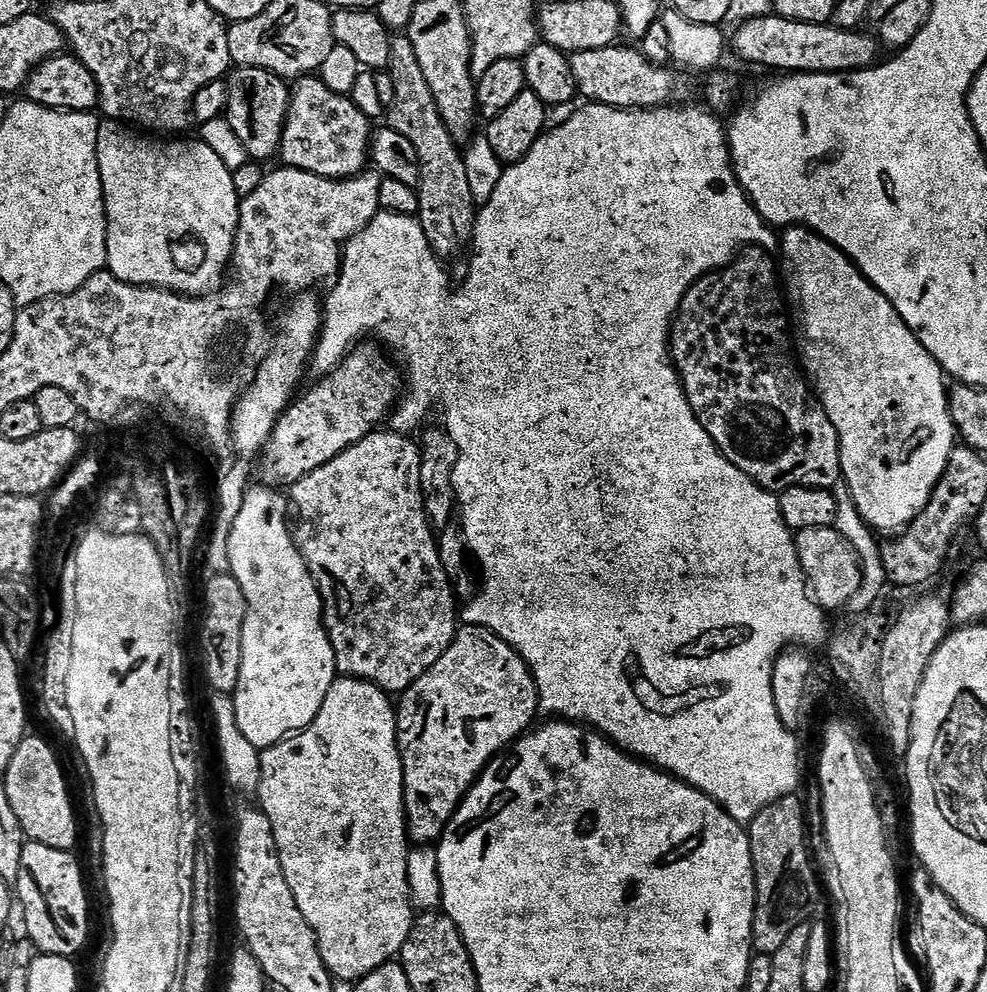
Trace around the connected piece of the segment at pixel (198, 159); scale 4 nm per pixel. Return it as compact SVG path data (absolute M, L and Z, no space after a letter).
M105 119L101 123L98 130L96 154L98 174L102 180L102 190L104 191L104 213L108 223L108 233L106 234L108 263L106 268L123 284L135 284L142 288L165 288L166 291L178 292L181 296L207 296L209 292L221 287L222 281L229 271L242 198L234 190L234 178L226 166L226 162L222 162L222 158L218 158L218 154L214 154L214 150L210 150L210 146L206 146L199 138L180 139L184 138L153 138L151 135L133 130L127 124L121 124L119 120Z

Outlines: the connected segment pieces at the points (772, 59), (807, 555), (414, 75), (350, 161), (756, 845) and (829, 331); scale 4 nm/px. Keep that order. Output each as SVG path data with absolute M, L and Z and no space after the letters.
M775 14L750 18L735 25L733 36L730 36L730 48L736 51L740 60L748 64L757 64L760 68L777 68L780 74L799 74L801 72L858 72L861 68L870 68L877 63L876 48L878 44L864 33L864 30L847 32L830 24L811 24L810 22L790 22Z
M811 528L795 533L796 557L808 581L808 590L813 600L825 610L844 608L851 599L860 594L861 563L851 544L831 528Z
M407 34L393 35L386 71L394 86L394 102L387 105L386 124L414 146L419 166L416 187L419 210L416 217L432 253L446 262L448 258L456 257L467 243L469 245L475 233L478 207L470 195L463 155L454 144L455 137L438 114L434 94L430 94L430 86L426 86L422 66L418 66L418 57Z
M319 75L301 76L291 85L288 120L280 139L278 160L283 167L306 170L331 180L349 180L370 164L373 121L348 96L330 90Z
M785 794L780 800L772 801L762 814L758 814L747 825L748 841L754 862L756 879L756 905L754 906L754 926L752 927L752 946L757 953L772 956L790 938L792 931L809 918L808 911L816 900L816 872L808 857L808 832L804 829L804 804L796 794Z
M803 226L783 229L781 236L784 237L780 240L781 257L779 256L778 272L782 277L782 288L786 293L787 303L790 305L791 311L792 308L796 311L796 320L794 316L794 344L798 349L798 360L802 365L803 375L810 378L815 399L820 401L820 407L830 418L830 422L840 439L840 475L846 486L849 487L858 514L861 515L861 518L873 533L903 533L904 529L911 524L912 519L924 509L926 502L932 497L932 491L936 489L936 483L940 481L946 470L948 458L953 448L957 447L958 444L958 433L952 421L952 416L948 412L949 389L944 388L944 383L946 383L944 371L938 366L935 358L926 350L926 346L922 346L922 342L918 342L918 338L908 329L906 322L902 322L898 310L894 310L891 302L829 240L822 239L817 232Z

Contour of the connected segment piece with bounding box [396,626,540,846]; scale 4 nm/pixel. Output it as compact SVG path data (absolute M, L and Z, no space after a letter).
M464 626L457 631L451 646L446 650L446 654L442 654L442 658L438 658L438 662L434 662L432 669L426 674L422 674L422 678L418 678L418 682L410 685L399 697L399 700L396 708L396 740L400 743L400 757L404 767L404 816L408 819L408 838L413 845L432 846L439 841L446 826L452 821L452 815L460 807L461 800L467 796L484 767L495 756L501 755L505 749L515 744L533 727L532 719L535 718L536 712L538 713L540 708L540 697L536 690L536 680L533 679L528 664L505 640L498 638L493 632L487 632L482 627Z

